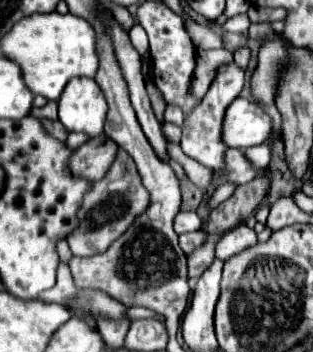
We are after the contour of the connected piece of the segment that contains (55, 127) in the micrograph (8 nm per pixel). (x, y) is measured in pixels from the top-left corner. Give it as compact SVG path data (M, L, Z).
M42 120L44 128L58 140L66 140L66 128L60 122L52 122L52 120Z

